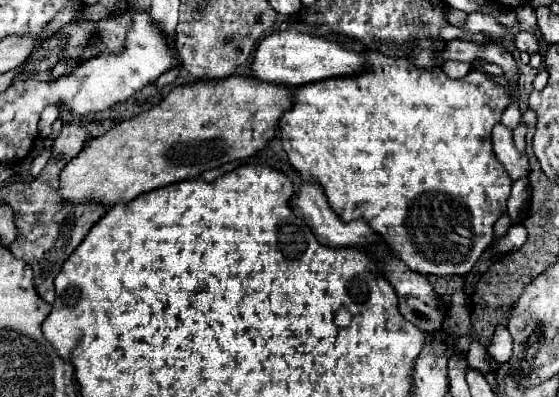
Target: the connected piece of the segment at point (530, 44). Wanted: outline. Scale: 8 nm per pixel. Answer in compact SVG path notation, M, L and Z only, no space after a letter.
M518 32L514 38L514 46L516 46L516 50L528 52L528 54L540 50L540 44L534 40L534 36L530 32Z

